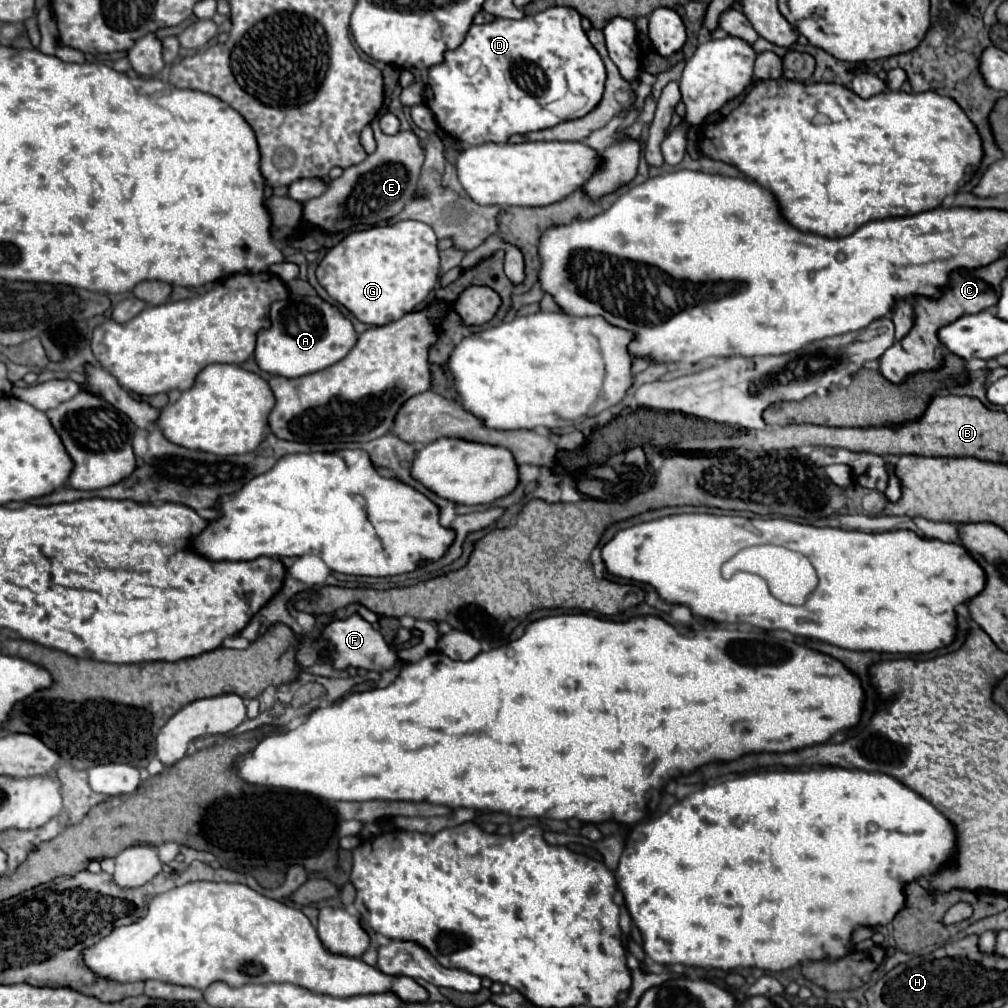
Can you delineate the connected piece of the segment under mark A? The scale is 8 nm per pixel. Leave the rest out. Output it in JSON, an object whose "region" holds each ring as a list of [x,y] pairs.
{"region":[[[291,296],[277,300],[269,310],[269,328],[257,332],[253,358],[259,370],[283,378],[299,378],[333,366],[357,342],[353,324],[329,302],[319,296]]]}

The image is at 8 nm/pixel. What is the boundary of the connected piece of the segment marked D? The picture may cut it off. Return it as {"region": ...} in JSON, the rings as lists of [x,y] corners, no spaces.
{"region":[[[553,6],[521,20],[495,18],[487,24],[473,24],[465,40],[455,50],[447,50],[443,56],[443,62],[431,66],[427,72],[425,104],[435,114],[437,124],[455,140],[467,146],[475,146],[481,142],[505,144],[513,134],[527,134],[563,122],[561,118],[549,114],[545,110],[545,104],[563,98],[567,94],[567,88],[575,96],[585,98],[585,104],[569,114],[569,118],[581,118],[583,114],[593,110],[593,106],[597,106],[605,88],[605,66],[581,28],[579,12],[573,8]]]}

